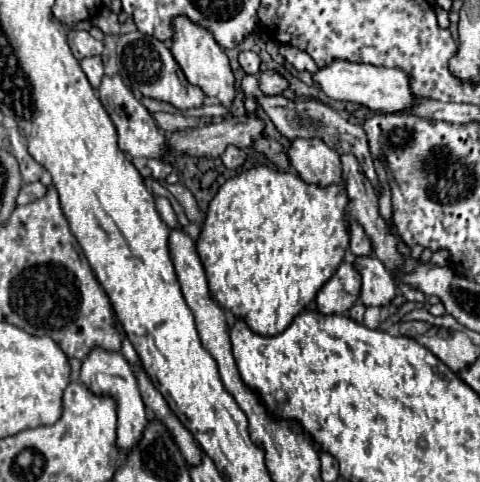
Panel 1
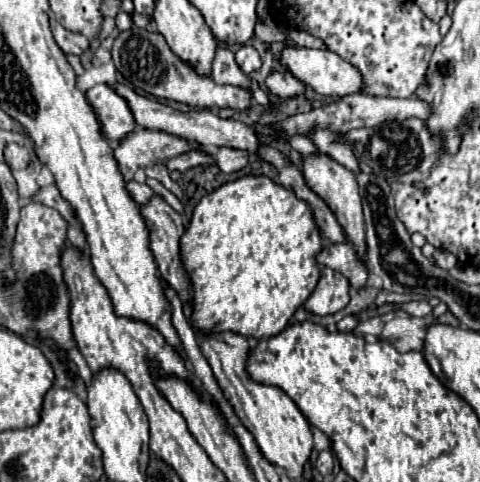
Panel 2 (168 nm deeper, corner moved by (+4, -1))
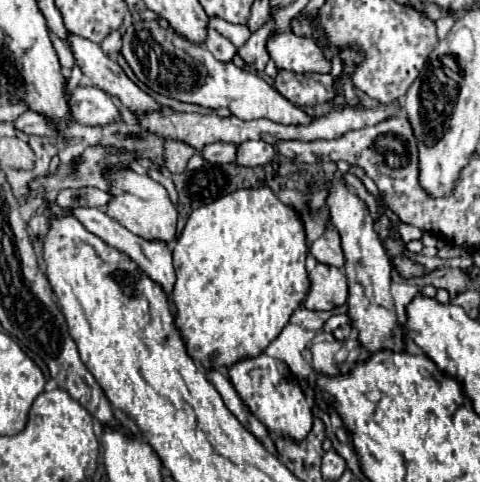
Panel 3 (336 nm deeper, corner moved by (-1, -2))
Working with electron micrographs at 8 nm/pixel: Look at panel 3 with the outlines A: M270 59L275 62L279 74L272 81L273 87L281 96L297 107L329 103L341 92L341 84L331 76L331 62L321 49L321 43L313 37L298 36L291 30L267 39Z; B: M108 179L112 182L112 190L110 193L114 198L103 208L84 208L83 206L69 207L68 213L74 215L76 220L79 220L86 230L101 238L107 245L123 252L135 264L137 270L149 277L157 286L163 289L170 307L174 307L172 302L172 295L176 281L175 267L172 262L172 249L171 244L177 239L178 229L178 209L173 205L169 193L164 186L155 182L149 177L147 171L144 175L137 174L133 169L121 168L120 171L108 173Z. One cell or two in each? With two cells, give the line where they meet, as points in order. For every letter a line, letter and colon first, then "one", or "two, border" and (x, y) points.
A: two, border (279, 70), (286, 69), (296, 73), (330, 73)
B: two, border (105, 209), (111, 217), (124, 225), (132, 233), (148, 241), (160, 240), (170, 245)

